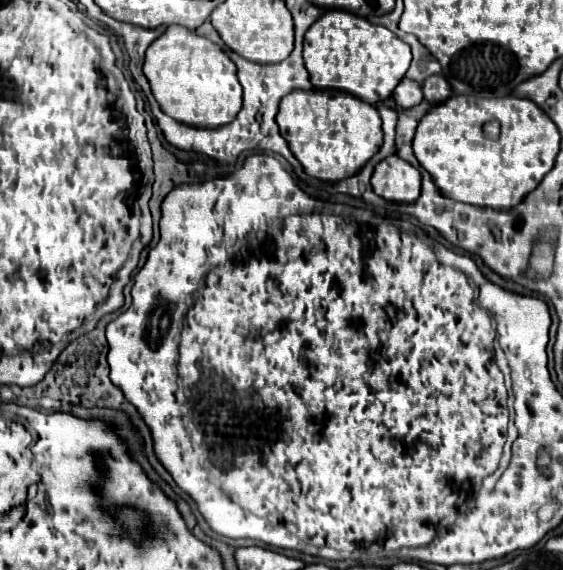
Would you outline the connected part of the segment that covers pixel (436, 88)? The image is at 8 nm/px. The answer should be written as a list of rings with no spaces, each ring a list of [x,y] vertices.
[[[436,74],[436,76],[430,76],[424,84],[422,84],[422,92],[424,92],[424,98],[432,104],[440,104],[442,100],[448,100],[452,96],[452,90],[448,86],[448,82],[444,80],[444,76]]]

